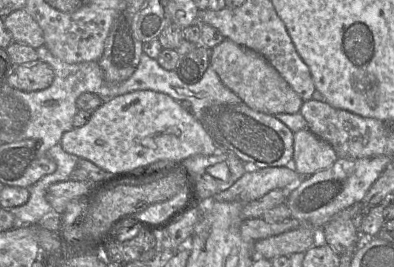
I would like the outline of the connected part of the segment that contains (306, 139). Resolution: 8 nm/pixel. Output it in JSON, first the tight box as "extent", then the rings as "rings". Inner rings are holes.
{"extent":[291,129,338,177],"rings":[[[309,129],[294,133],[294,154],[291,166],[301,176],[309,177],[331,167],[338,160],[333,147]]]}

